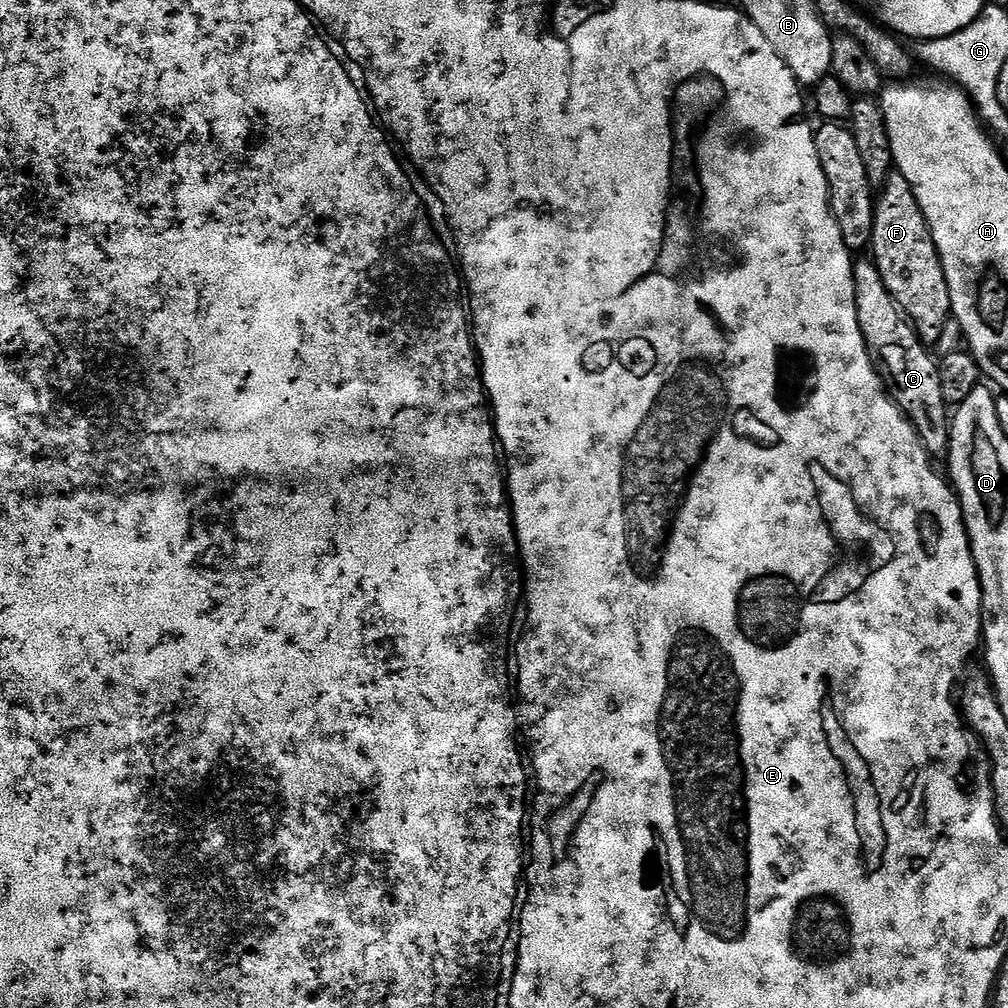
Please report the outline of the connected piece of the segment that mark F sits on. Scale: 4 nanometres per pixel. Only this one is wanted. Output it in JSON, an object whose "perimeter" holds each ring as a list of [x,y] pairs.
{"perimeter":[[[898,171],[889,174],[875,202],[876,217],[870,252],[882,274],[882,282],[886,282],[886,290],[890,290],[900,308],[916,325],[921,340],[929,346],[936,346],[953,314],[946,274],[942,270],[930,226],[918,206],[918,198],[914,198],[914,190],[910,190],[910,182],[906,182]]]}

